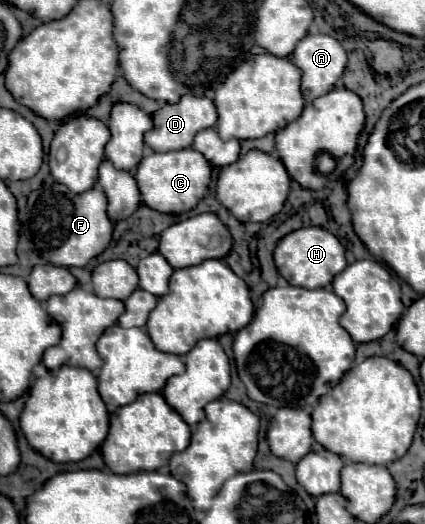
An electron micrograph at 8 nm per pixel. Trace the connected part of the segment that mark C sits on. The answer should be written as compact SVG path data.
M184 148L176 152L154 152L142 158L136 170L136 182L142 194L142 202L158 212L168 214L182 214L192 208L204 198L208 184L210 184L212 168L202 154L194 148Z

